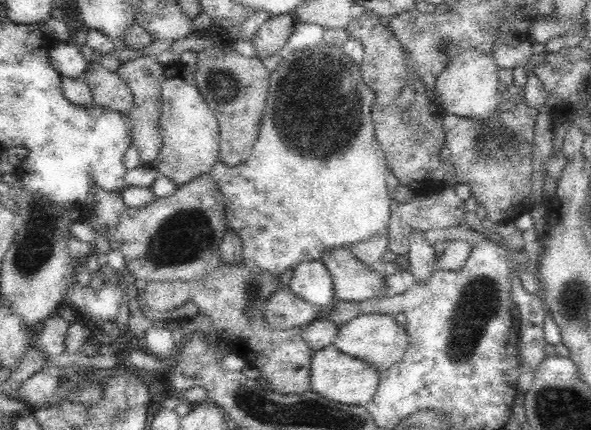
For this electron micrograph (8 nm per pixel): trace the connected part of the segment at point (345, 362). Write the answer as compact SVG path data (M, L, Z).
M329 344L313 354L310 370L311 392L316 392L329 401L361 406L366 406L371 401L381 373L374 365L343 353L334 344Z

